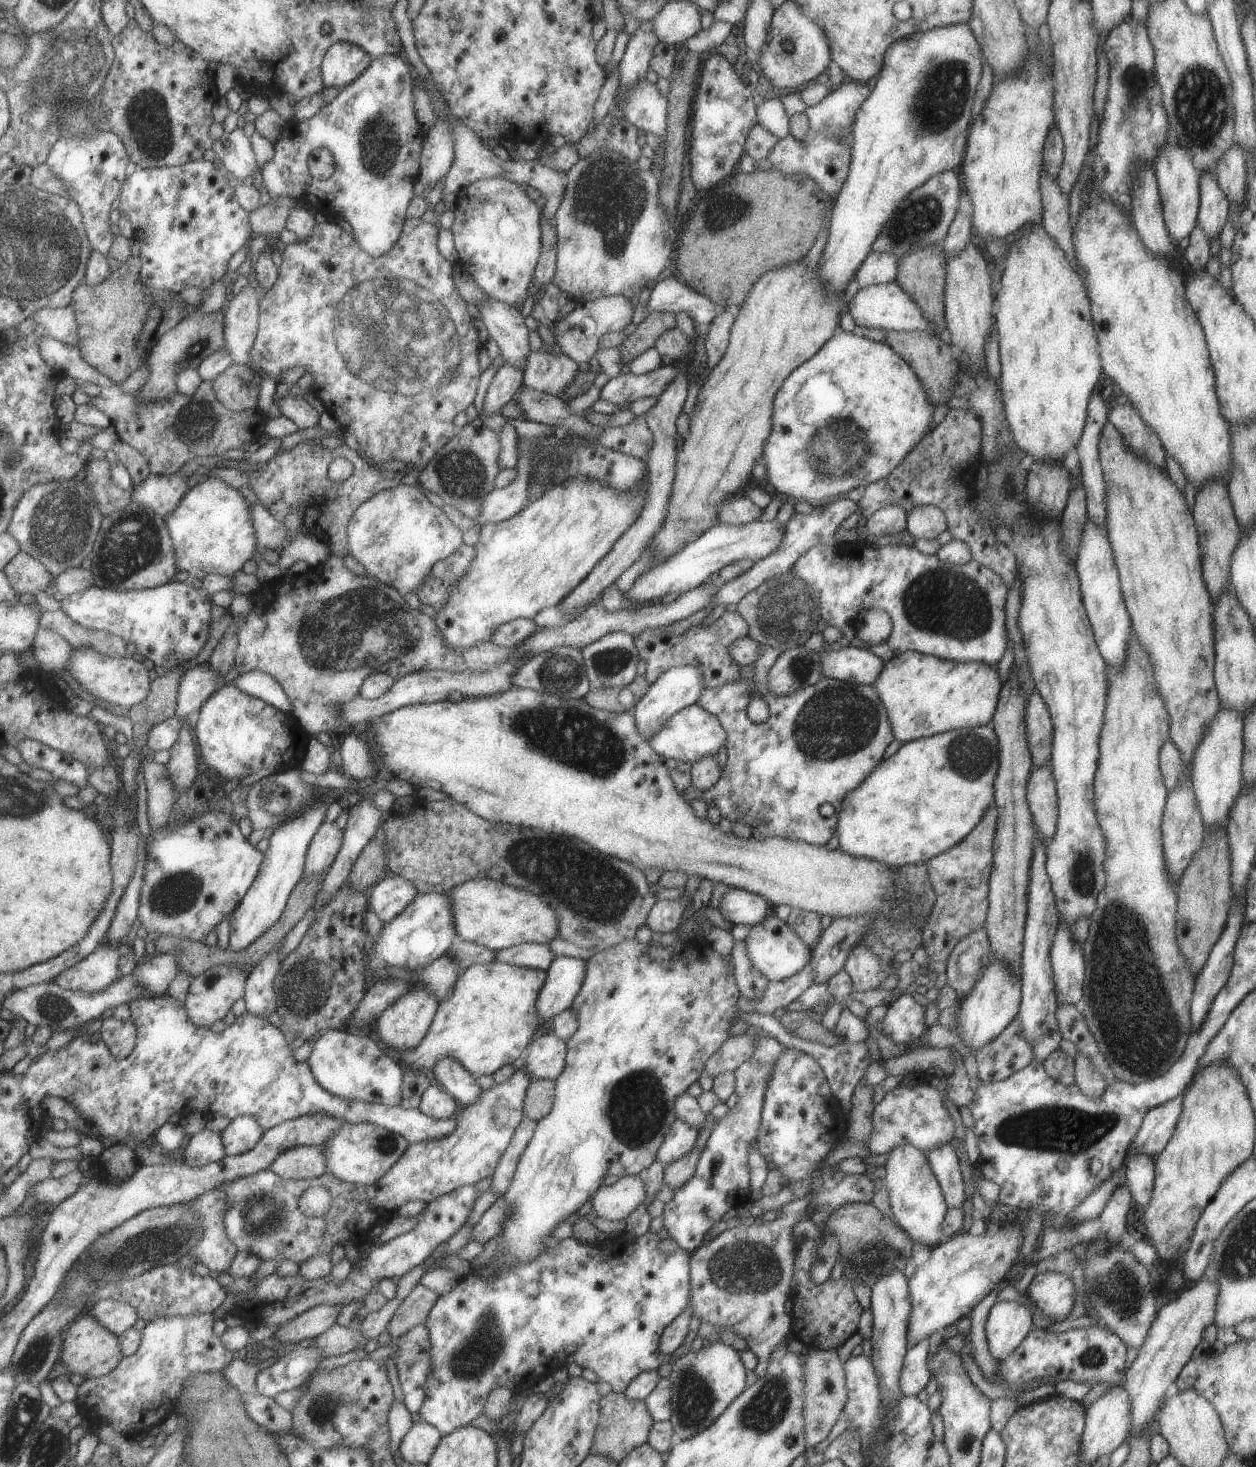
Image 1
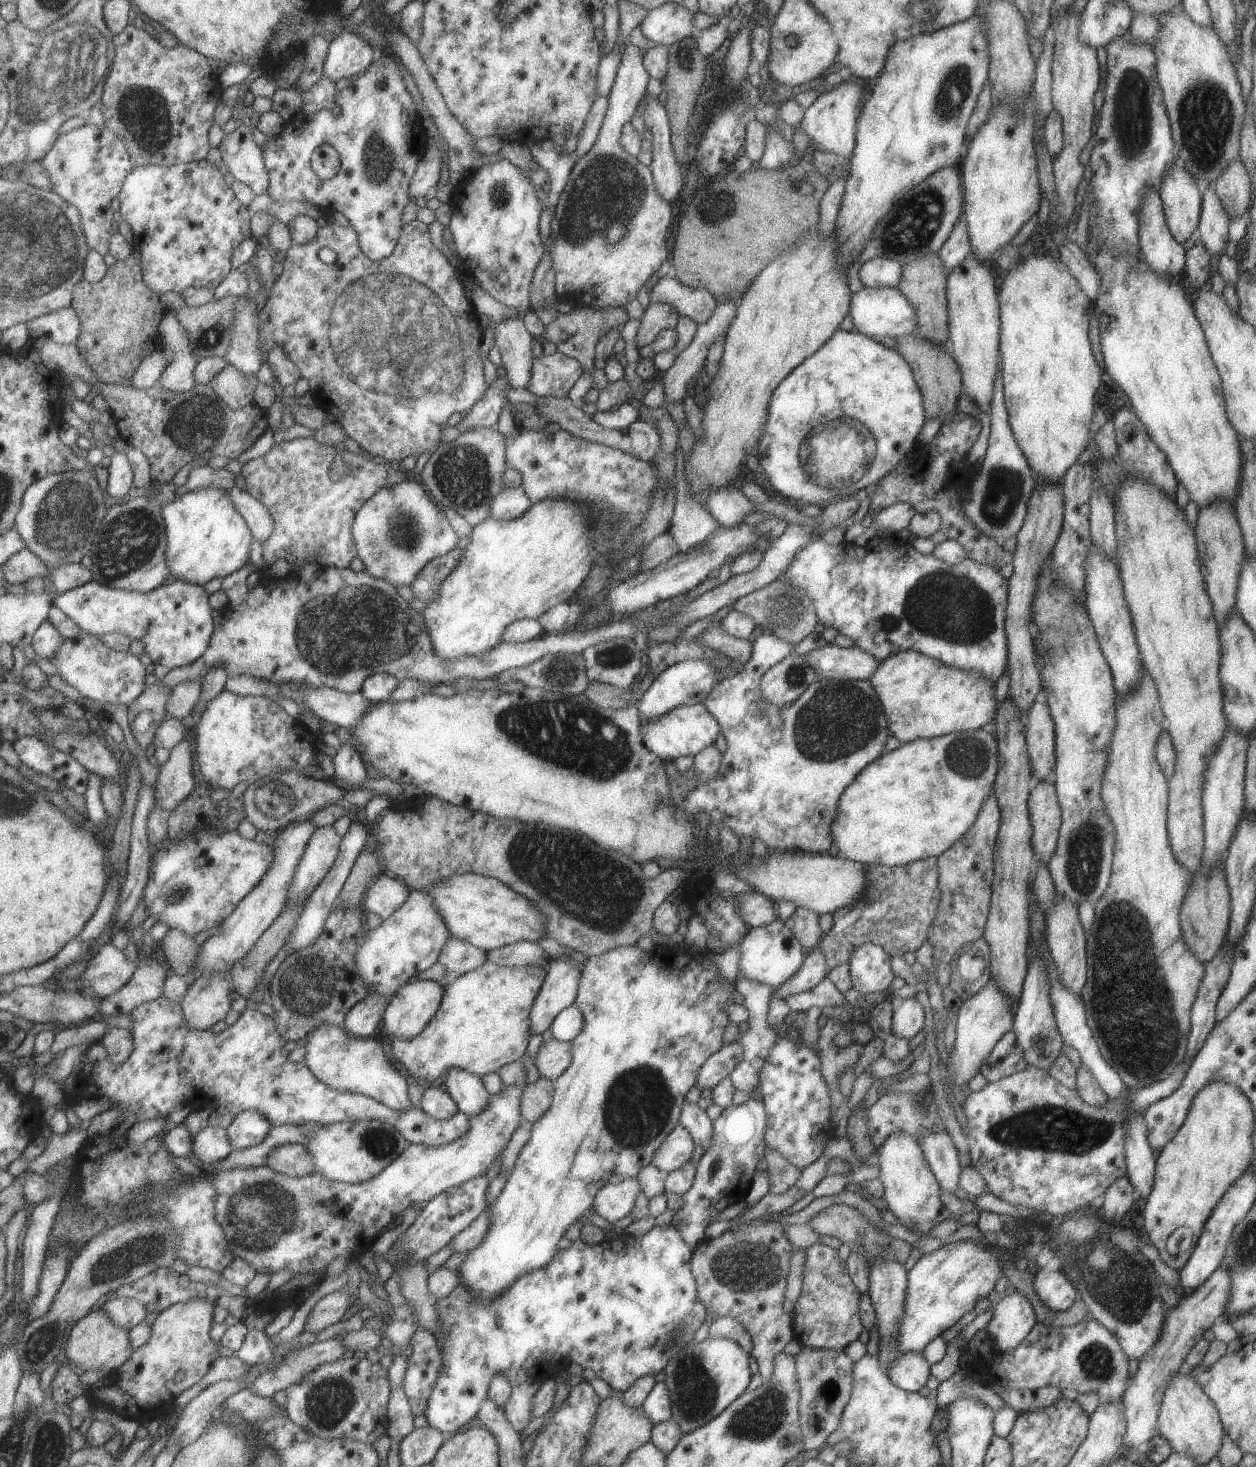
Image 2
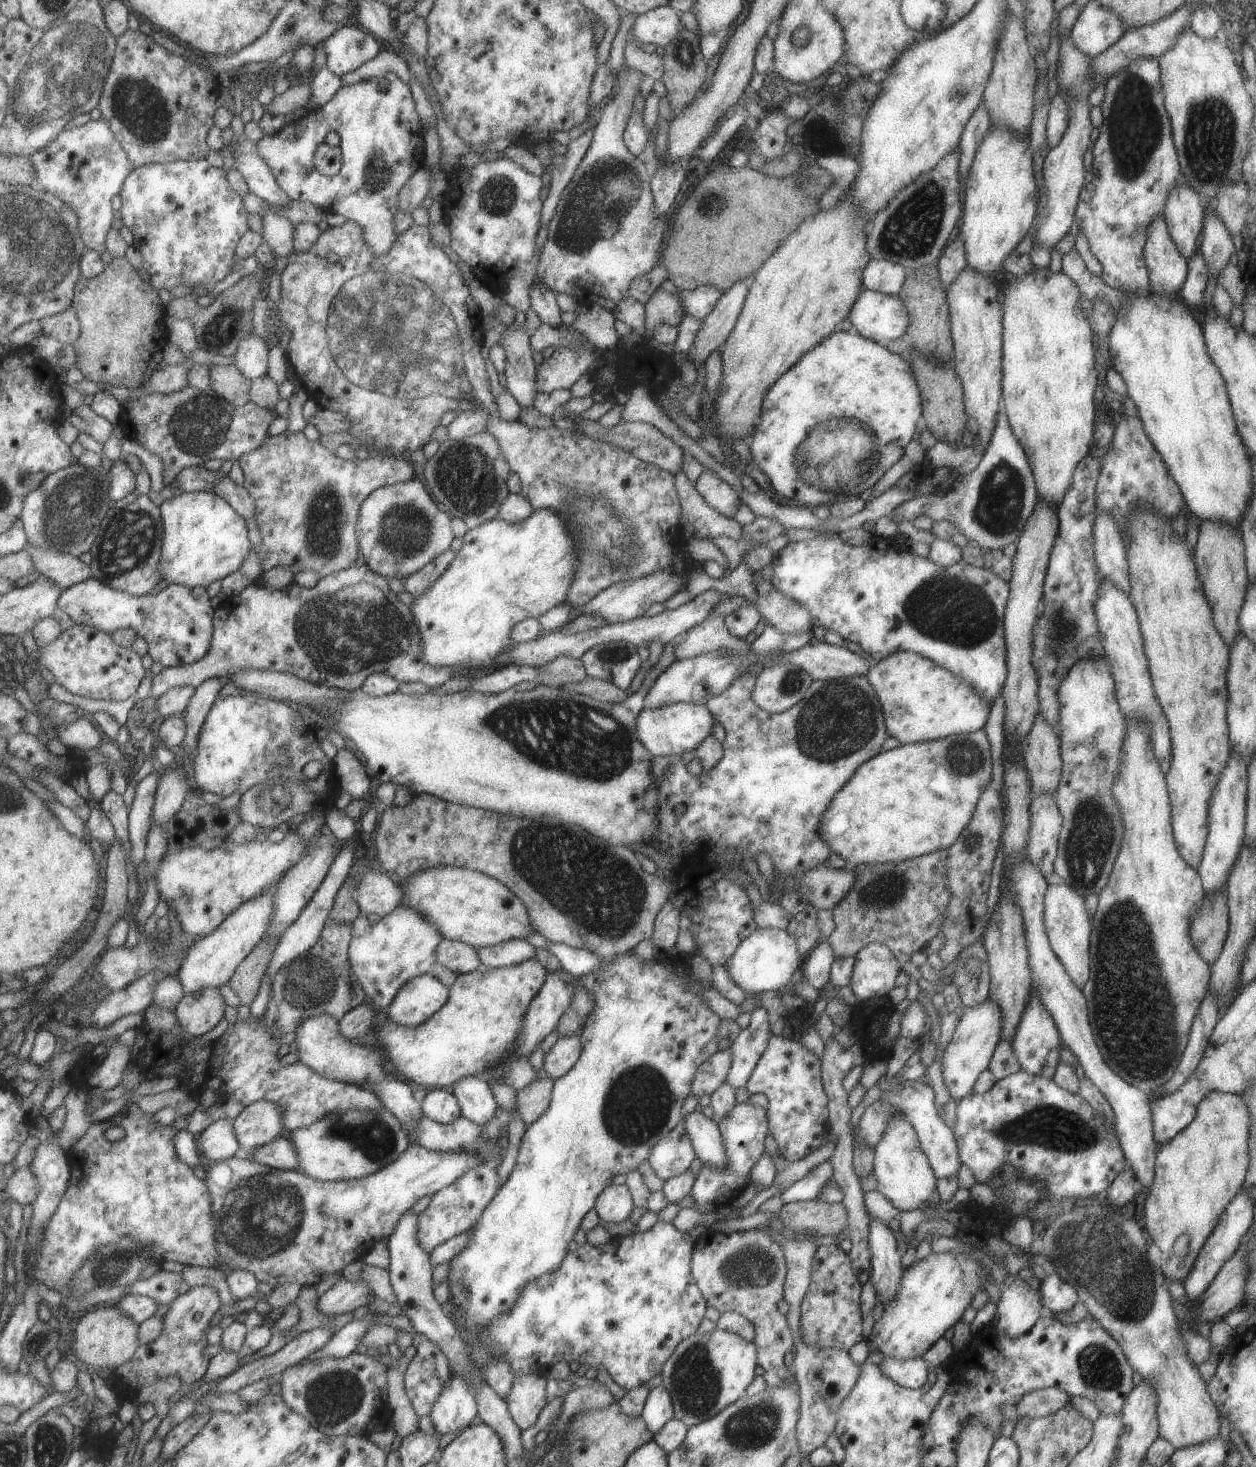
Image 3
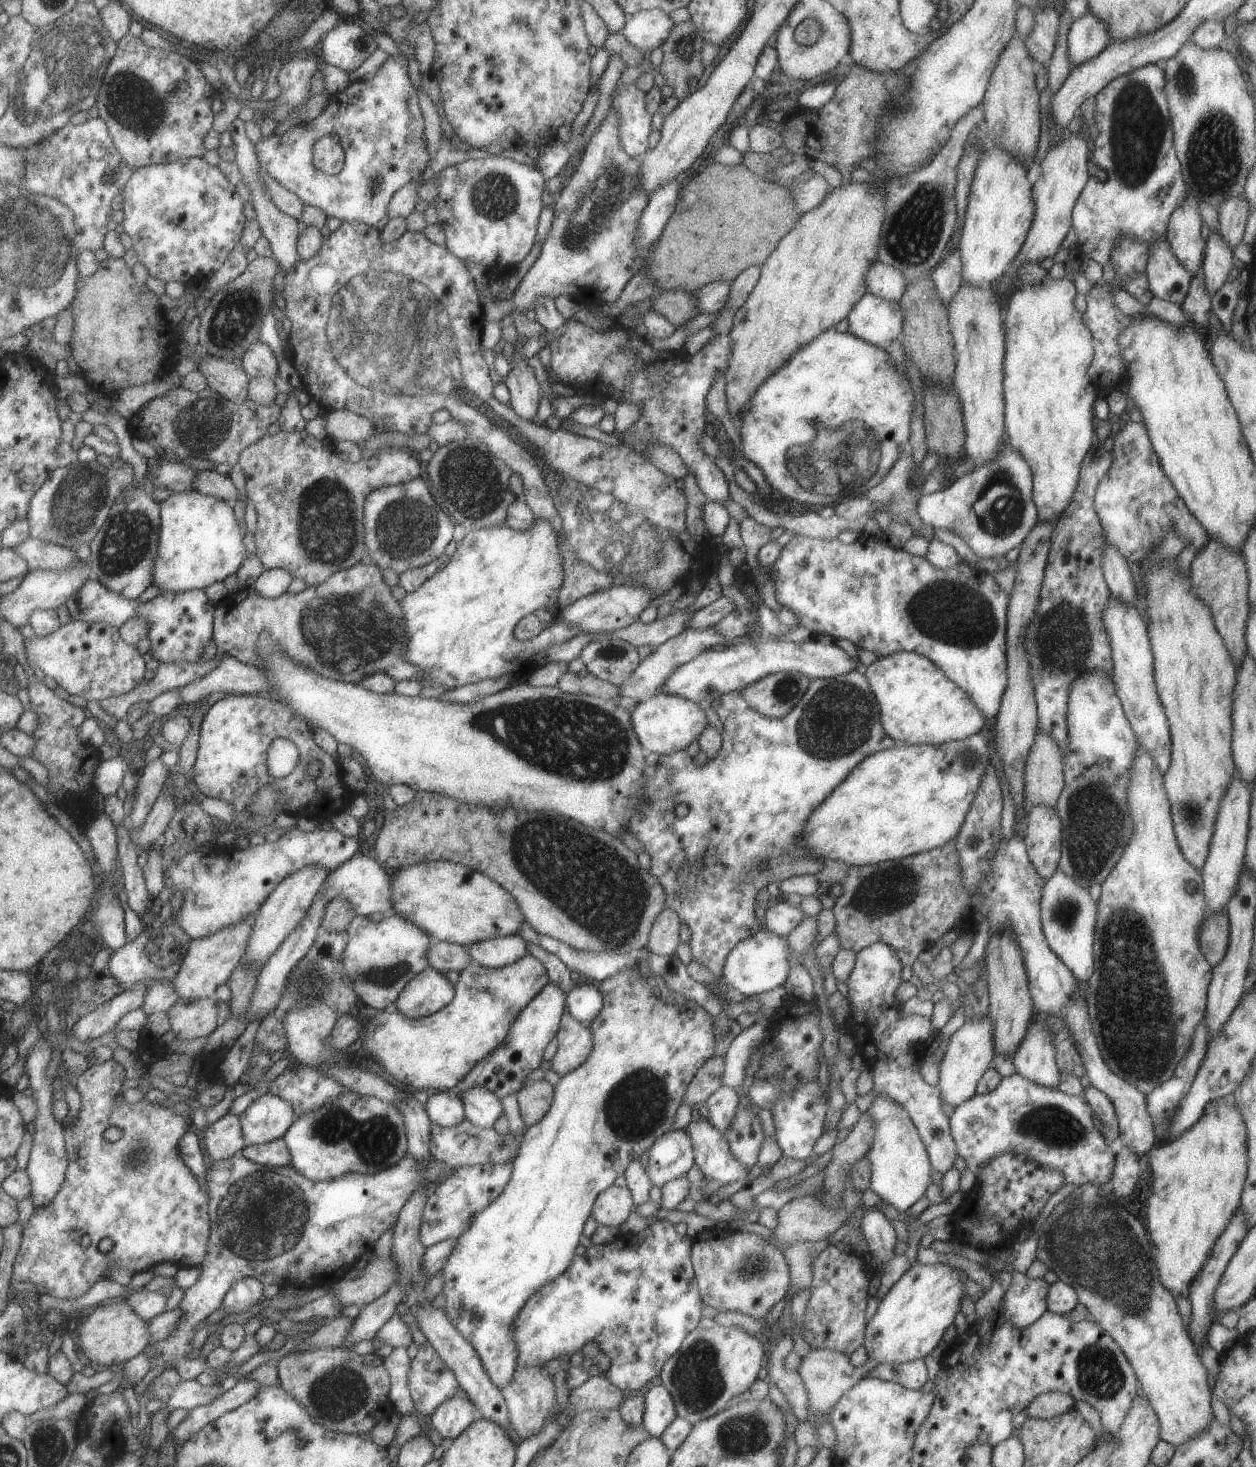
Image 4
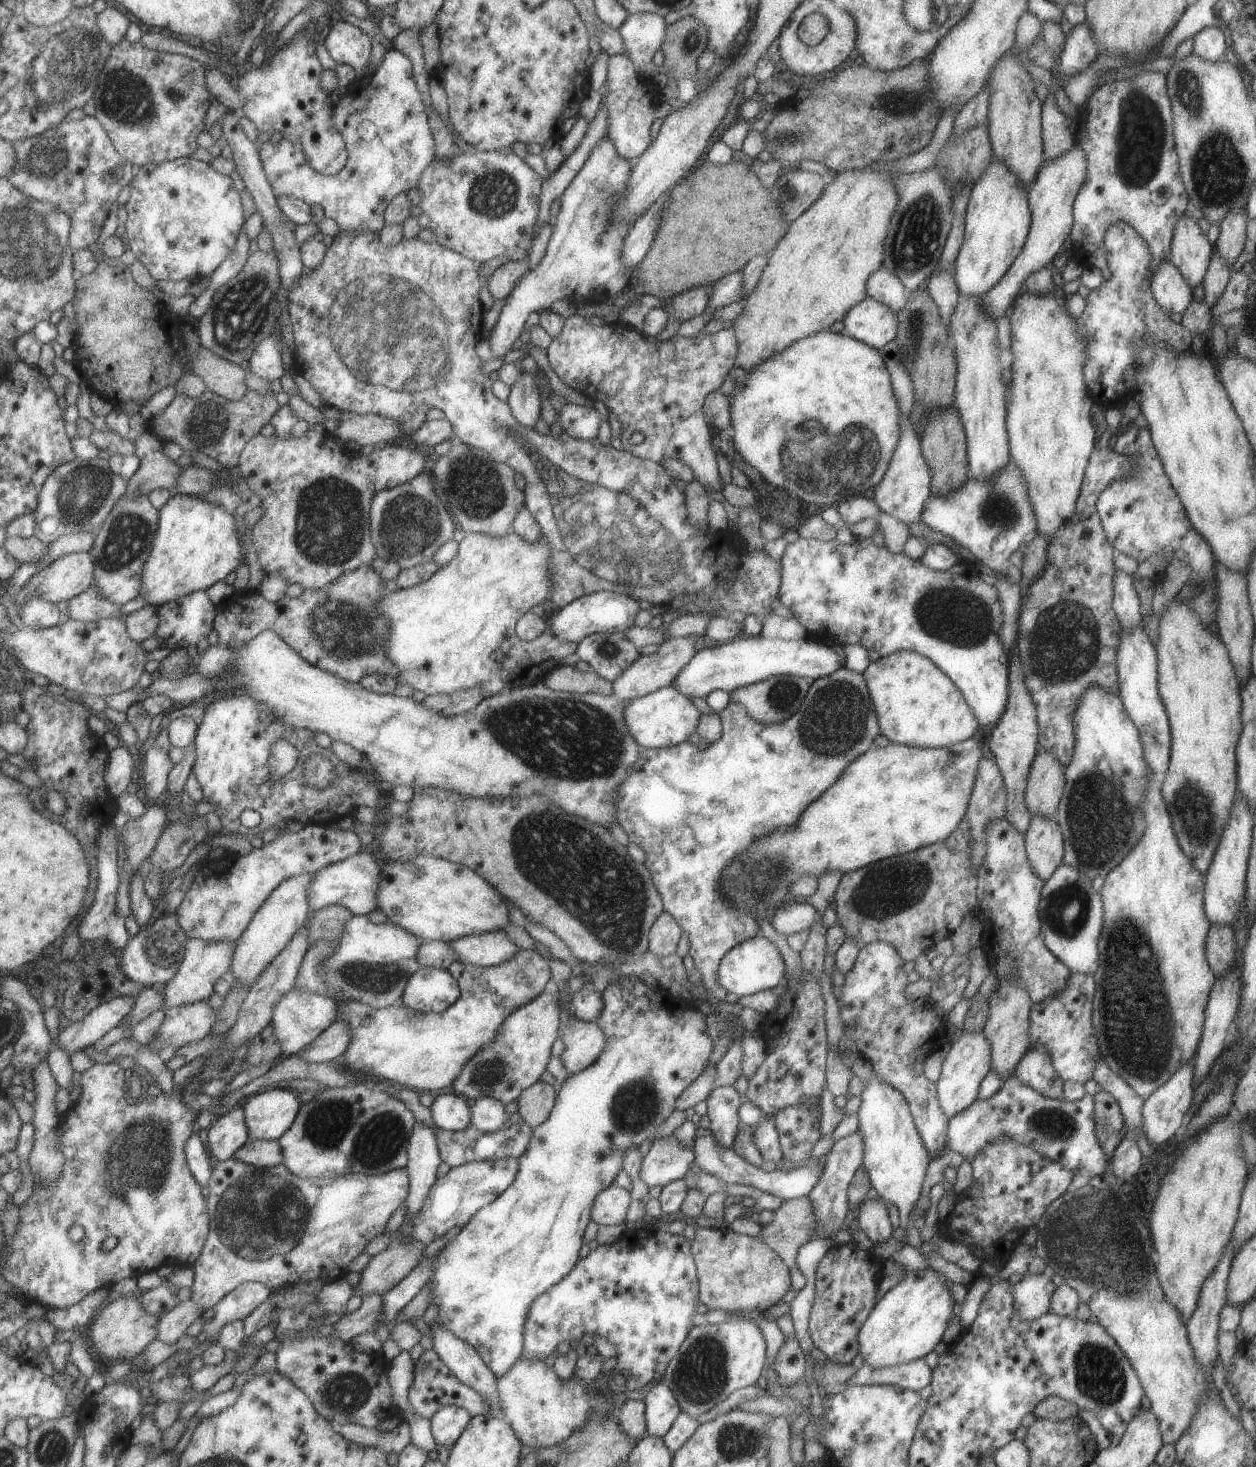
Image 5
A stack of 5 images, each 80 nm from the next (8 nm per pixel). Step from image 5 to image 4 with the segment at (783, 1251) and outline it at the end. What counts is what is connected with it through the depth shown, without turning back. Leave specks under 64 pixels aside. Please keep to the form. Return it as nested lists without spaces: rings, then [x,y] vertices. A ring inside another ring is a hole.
[[[810,1196],[791,1199],[779,1207],[776,1214],[777,1224],[772,1230],[773,1236],[768,1241],[781,1252],[789,1243],[826,1240],[829,1235],[844,1224],[846,1219],[846,1214],[842,1208],[826,1207],[817,1197]]]

